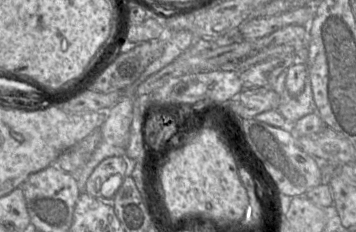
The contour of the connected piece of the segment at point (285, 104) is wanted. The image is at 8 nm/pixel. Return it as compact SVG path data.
M287 70L277 77L271 88L280 97L278 112L286 119L289 125L292 125L302 117L315 113L317 110L309 77L306 77L303 91L298 96L291 96L285 85L286 75Z

